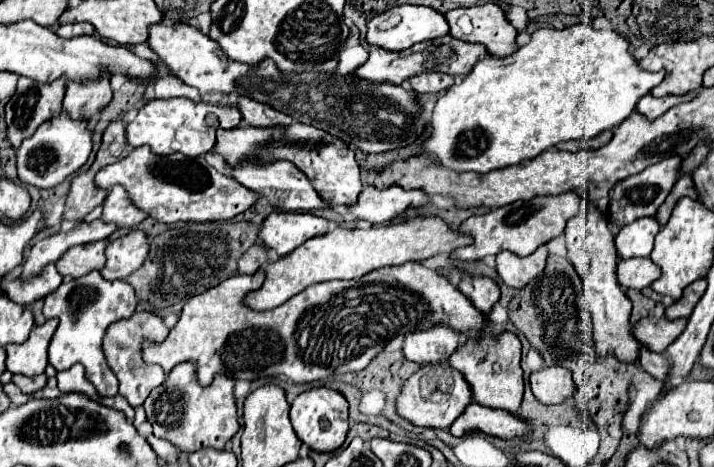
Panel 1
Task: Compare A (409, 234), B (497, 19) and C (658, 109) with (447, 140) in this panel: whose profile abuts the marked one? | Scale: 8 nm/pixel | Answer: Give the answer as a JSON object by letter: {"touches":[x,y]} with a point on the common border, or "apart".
{"A":"apart","B":{"touches":[501,57]},"C":{"touches":[640,98]}}

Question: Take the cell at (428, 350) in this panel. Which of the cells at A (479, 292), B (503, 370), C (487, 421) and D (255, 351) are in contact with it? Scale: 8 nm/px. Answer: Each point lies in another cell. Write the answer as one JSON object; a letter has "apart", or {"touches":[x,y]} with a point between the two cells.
{"A":"apart","B":{"touches":[454,352]},"C":"apart","D":{"touches":[435,327]}}

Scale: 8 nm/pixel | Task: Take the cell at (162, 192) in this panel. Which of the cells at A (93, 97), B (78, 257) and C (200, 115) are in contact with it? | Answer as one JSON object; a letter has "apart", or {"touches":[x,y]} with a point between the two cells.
{"A":"apart","B":"apart","C":{"touches":[166,155]}}

